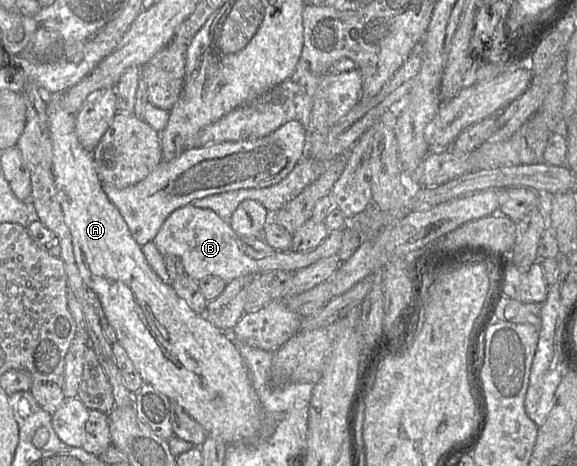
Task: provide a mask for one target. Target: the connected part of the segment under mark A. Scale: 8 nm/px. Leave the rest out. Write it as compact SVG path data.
M46 95L46 99L47 117L53 153L52 173L57 190L58 200L63 211L64 220L71 232L75 261L84 284L93 292L95 292L100 299L105 317L110 326L112 326L116 332L118 343L120 343L120 345L122 345L127 352L127 355L131 359L136 370L141 375L145 384L151 385L153 388L166 395L170 400L173 400L179 404L194 420L196 420L205 429L207 432L207 437L220 437L227 445L254 440L262 428L263 410L258 395L252 386L247 366L238 351L237 344L229 335L229 333L225 333L212 325L205 318L205 315L197 314L192 309L190 309L186 302L177 295L172 284L164 283L153 271L142 252L142 247L134 240L126 222L119 213L118 209L105 194L103 190L103 183L98 176L92 154L84 147L82 147L77 138L74 115L66 112L59 104L58 99L55 96Z

